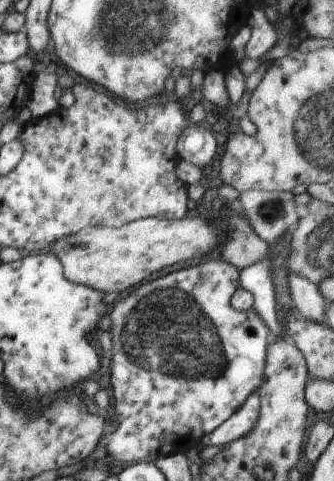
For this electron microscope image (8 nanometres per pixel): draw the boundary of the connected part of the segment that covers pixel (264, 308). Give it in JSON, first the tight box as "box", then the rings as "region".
{"box":[239,257,282,339],"region":[[[268,257],[259,260],[252,266],[247,266],[239,271],[240,287],[252,292],[254,296],[254,308],[258,316],[264,320],[266,328],[270,330],[270,339],[282,335],[282,326],[278,322],[276,312],[276,292],[272,284],[272,272],[270,272],[270,260]]]}

